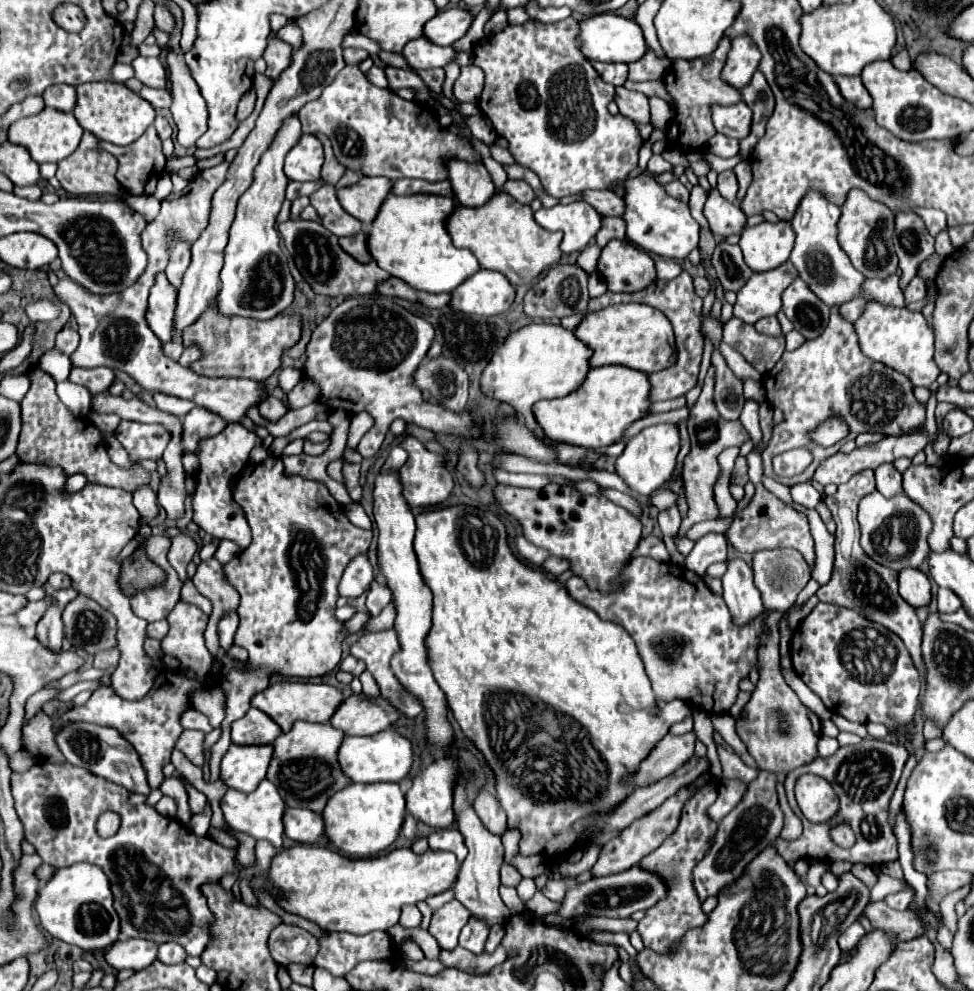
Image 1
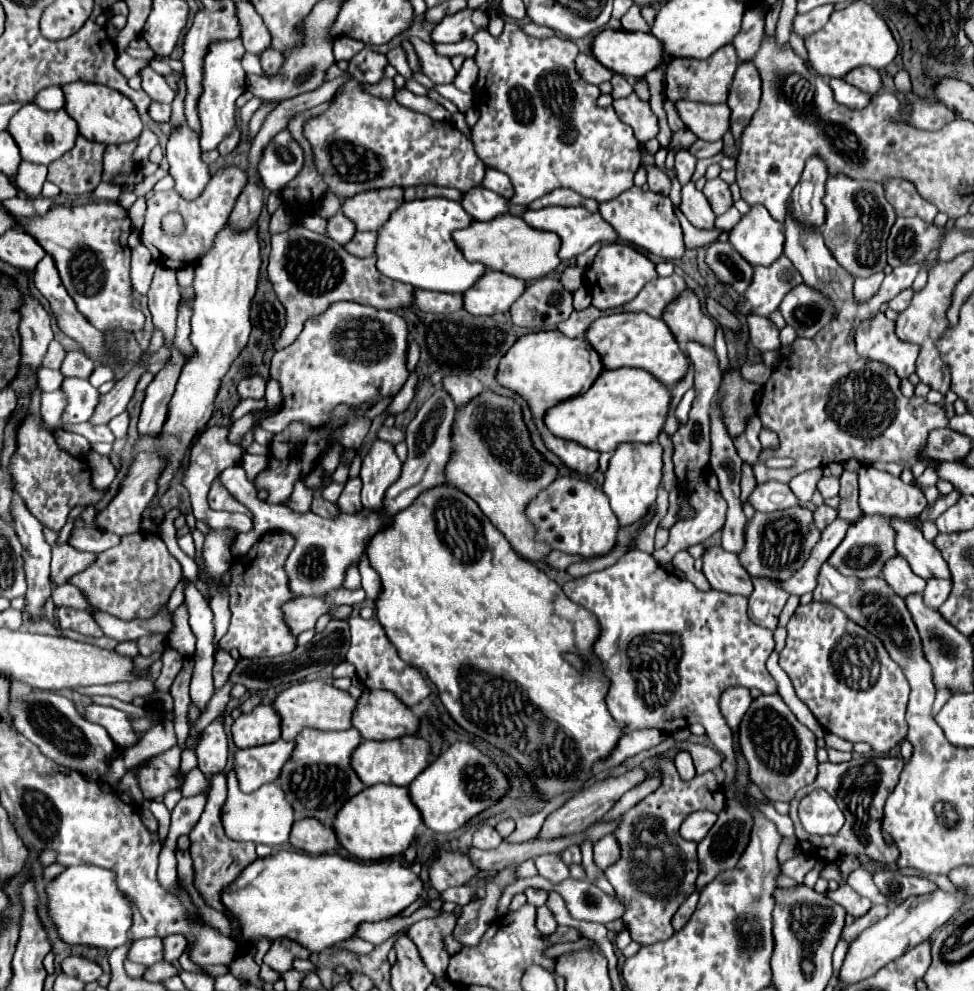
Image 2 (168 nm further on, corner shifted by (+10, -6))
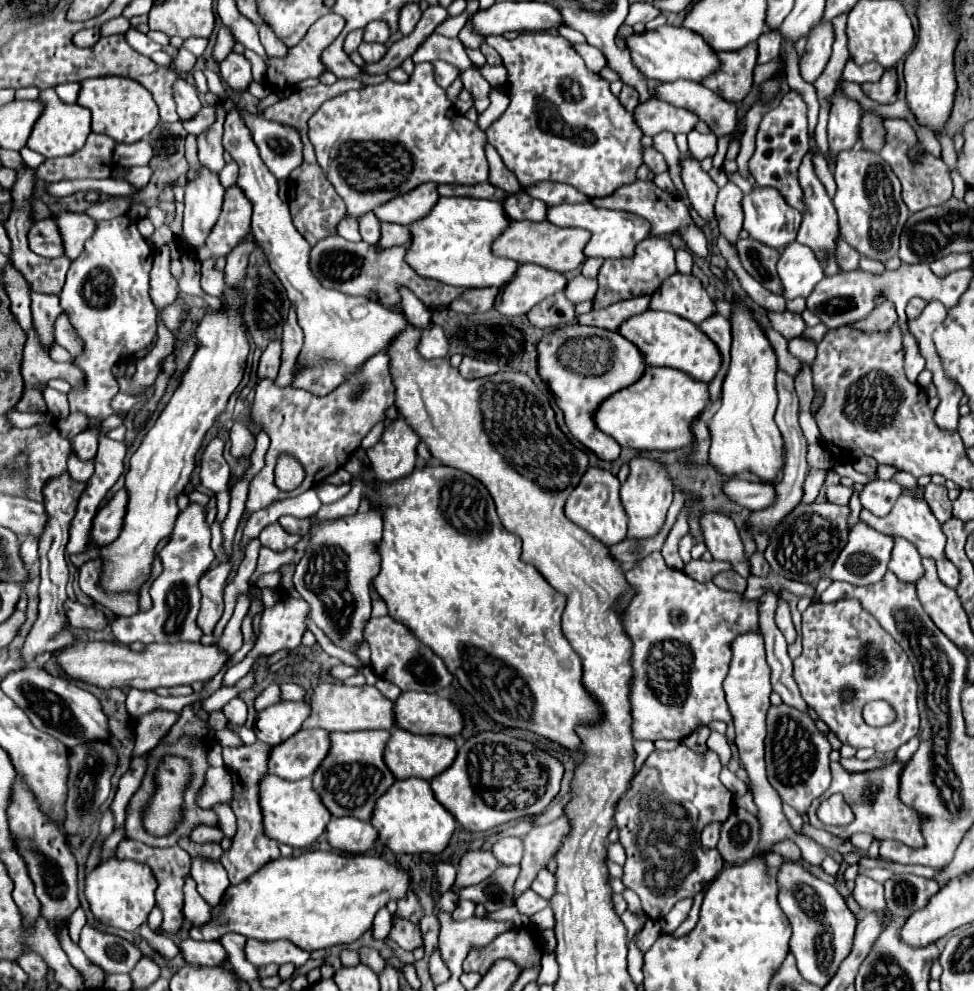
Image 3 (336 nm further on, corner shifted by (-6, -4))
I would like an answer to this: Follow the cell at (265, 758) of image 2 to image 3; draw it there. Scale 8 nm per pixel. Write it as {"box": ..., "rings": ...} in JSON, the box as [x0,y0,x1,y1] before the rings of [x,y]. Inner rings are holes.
{"box":[268,730,330,780],"rings":[[[300,730],[286,742],[272,748],[268,758],[268,774],[276,774],[284,780],[308,778],[314,774],[328,750],[330,740],[326,730]]]}

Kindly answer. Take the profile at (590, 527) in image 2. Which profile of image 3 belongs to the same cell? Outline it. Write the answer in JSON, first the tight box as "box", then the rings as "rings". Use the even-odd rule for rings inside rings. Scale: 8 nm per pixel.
{"box":[566,468,628,546],"rings":[[[588,468],[578,482],[578,486],[572,490],[572,494],[566,500],[566,516],[582,526],[588,534],[592,534],[596,540],[600,540],[604,546],[618,544],[626,538],[628,528],[628,516],[624,514],[624,506],[620,502],[620,480],[602,468]]]}

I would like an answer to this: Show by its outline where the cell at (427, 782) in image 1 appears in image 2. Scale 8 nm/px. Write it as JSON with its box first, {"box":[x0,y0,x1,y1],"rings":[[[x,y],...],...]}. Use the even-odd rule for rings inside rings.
{"box":[410,742,508,832],"rings":[[[454,742],[410,784],[410,796],[430,830],[454,832],[480,812],[496,806],[508,788],[508,776],[490,756],[482,754],[470,742]]]}

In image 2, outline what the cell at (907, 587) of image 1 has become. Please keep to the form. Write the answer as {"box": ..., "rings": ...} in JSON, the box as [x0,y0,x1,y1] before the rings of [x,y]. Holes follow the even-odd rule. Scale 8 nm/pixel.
{"box":[882,554,926,598],"rings":[[[896,554],[894,558],[888,560],[882,568],[882,578],[888,582],[888,586],[902,598],[914,592],[922,592],[926,586],[926,580],[916,576],[910,568],[910,564],[904,560],[904,556]]]}

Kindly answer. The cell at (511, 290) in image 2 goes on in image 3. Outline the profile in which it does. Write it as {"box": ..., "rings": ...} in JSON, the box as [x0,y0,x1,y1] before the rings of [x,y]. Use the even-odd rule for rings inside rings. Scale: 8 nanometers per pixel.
{"box":[496,264,568,316],"rings":[[[522,264],[512,276],[512,282],[500,290],[500,298],[496,298],[496,310],[506,316],[526,314],[544,298],[564,290],[566,282],[568,280],[558,272],[536,264]]]}

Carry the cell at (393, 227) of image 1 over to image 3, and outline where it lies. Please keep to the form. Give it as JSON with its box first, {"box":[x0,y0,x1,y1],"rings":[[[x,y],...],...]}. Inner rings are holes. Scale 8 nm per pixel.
{"box":[406,198,518,288],"rings":[[[440,198],[436,202],[436,206],[430,210],[428,216],[416,220],[414,224],[410,224],[412,230],[412,244],[408,246],[408,254],[406,254],[406,262],[408,266],[412,266],[412,270],[422,276],[422,278],[432,278],[450,286],[460,286],[460,288],[488,288],[488,286],[504,286],[516,272],[518,264],[514,260],[508,258],[496,258],[490,250],[490,244],[494,242],[494,238],[498,238],[504,228],[508,226],[510,218],[506,216],[504,208],[500,206],[500,202],[492,202],[492,200],[476,200],[476,198]]]}

